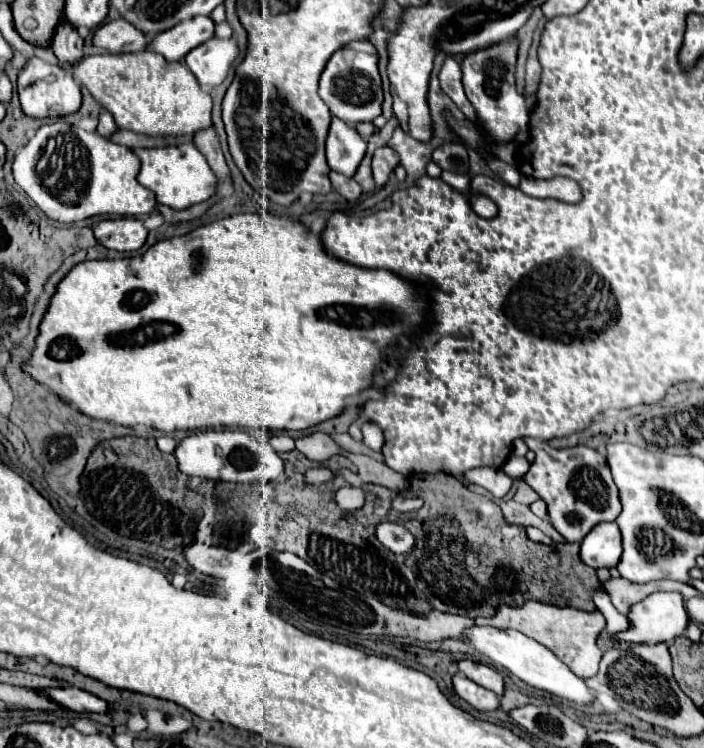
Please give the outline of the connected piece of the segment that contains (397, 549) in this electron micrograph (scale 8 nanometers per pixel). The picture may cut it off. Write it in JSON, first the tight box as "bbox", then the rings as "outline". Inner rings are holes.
{"bbox":[376,522,416,554],"outline":[[[382,522],[376,528],[376,538],[382,546],[386,546],[394,554],[408,554],[416,542],[410,530],[398,522]]]}

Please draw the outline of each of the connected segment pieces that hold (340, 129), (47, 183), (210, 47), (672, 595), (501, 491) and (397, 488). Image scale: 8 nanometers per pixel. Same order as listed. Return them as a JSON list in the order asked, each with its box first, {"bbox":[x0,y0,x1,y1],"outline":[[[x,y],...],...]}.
[{"bbox":[326,116,366,176],"outline":[[[334,116],[326,138],[328,166],[336,172],[342,172],[344,176],[354,176],[364,154],[366,154],[366,142],[360,138],[356,128]]]},{"bbox":[14,120,156,224],"outline":[[[64,120],[38,128],[36,136],[14,156],[16,184],[52,220],[62,224],[82,222],[92,216],[142,216],[156,208],[154,194],[138,184],[138,156],[96,132],[84,132]]]},{"bbox":[186,38,238,92],"outline":[[[210,38],[208,42],[188,52],[186,64],[190,72],[196,76],[200,88],[204,92],[210,92],[228,76],[236,56],[238,56],[238,48],[232,38],[228,40]]]},{"bbox":[614,592,688,644],"outline":[[[658,592],[650,594],[640,604],[634,604],[628,612],[628,630],[614,636],[618,644],[658,644],[658,642],[670,642],[684,634],[688,624],[688,614],[682,602],[682,596],[676,592]]]},{"bbox":[464,467,512,498],"outline":[[[482,467],[470,470],[464,474],[470,484],[478,484],[486,488],[494,498],[504,498],[512,486],[512,478],[508,477],[502,469]]]},{"bbox":[342,452,410,494],"outline":[[[346,452],[342,456],[350,458],[352,464],[356,464],[358,474],[364,482],[374,482],[374,484],[386,486],[397,494],[401,494],[410,487],[409,482],[406,482],[406,476],[390,470],[384,462],[378,462],[370,456],[364,456],[364,454],[352,454],[352,452]]]}]

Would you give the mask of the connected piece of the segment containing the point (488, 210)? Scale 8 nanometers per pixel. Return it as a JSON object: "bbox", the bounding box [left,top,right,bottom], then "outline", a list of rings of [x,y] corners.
{"bbox":[469,194,498,219],"outline":[[[472,194],[469,196],[469,202],[474,212],[482,218],[490,219],[498,213],[496,204],[484,195]]]}

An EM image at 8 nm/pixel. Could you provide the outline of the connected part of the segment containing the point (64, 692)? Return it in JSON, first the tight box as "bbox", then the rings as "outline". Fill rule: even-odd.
{"bbox":[38,688,108,712],"outline":[[[44,688],[38,692],[54,700],[58,706],[68,708],[72,712],[106,712],[108,710],[108,704],[104,700],[78,688]]]}

